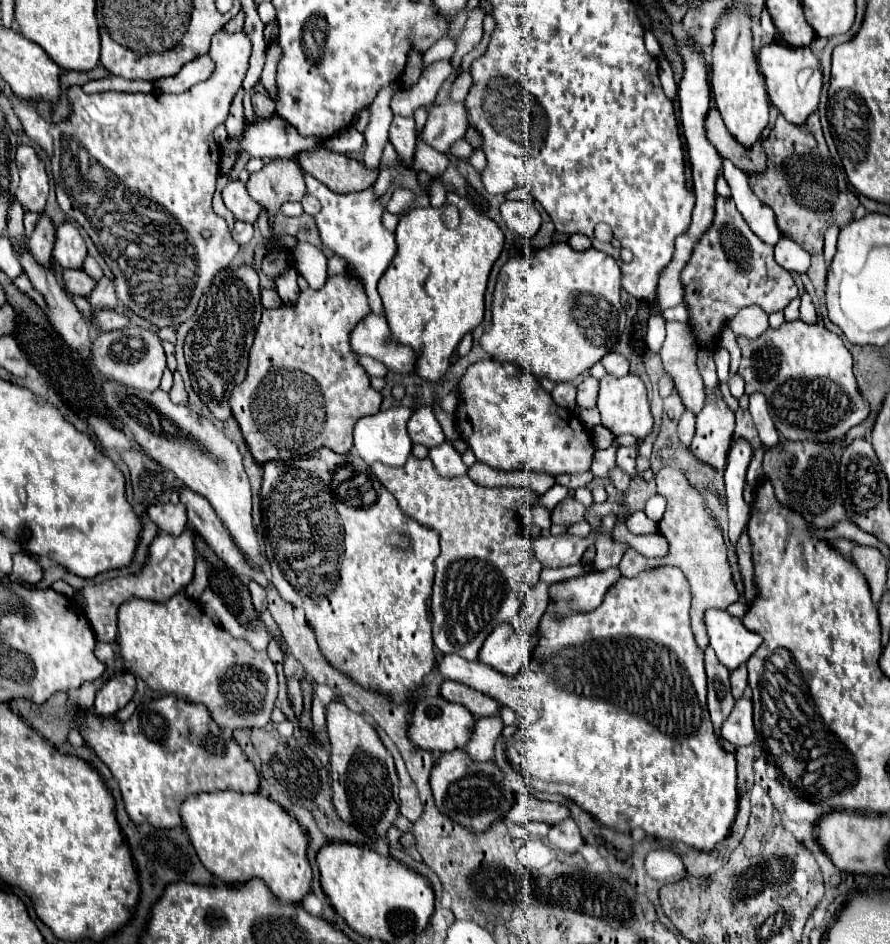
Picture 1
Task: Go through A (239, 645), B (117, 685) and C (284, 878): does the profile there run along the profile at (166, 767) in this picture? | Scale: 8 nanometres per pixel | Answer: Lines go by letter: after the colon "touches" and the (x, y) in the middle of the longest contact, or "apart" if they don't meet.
A: touches (202, 705)
B: touches (100, 715)
C: touches (211, 791)

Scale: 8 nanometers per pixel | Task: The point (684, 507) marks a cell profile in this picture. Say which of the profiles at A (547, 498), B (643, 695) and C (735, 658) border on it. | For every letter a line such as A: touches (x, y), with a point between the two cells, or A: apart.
A: apart
B: touches (690, 600)
C: touches (705, 623)

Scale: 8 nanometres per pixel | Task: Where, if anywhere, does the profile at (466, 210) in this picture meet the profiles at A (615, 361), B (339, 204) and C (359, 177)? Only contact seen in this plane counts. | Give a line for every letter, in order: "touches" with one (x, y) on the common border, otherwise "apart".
A: apart
B: touches (384, 272)
C: apart

